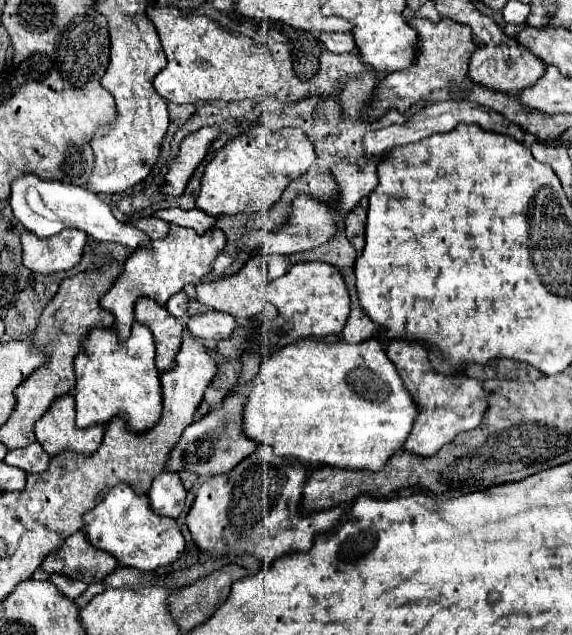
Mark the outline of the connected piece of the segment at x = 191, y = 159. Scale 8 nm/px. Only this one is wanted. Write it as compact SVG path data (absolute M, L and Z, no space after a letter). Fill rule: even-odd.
M206 126L196 130L194 134L188 134L178 150L178 156L166 174L166 180L162 184L162 194L164 196L182 196L188 180L192 178L194 170L200 166L204 160L210 144L220 136L218 126Z

